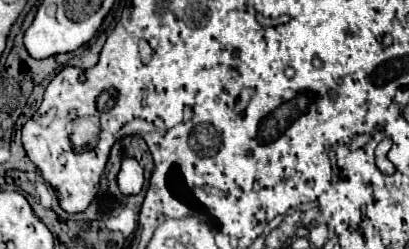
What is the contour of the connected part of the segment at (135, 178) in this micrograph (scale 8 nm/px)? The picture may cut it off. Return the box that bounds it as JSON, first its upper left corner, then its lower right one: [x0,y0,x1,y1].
[117,158,143,196]

